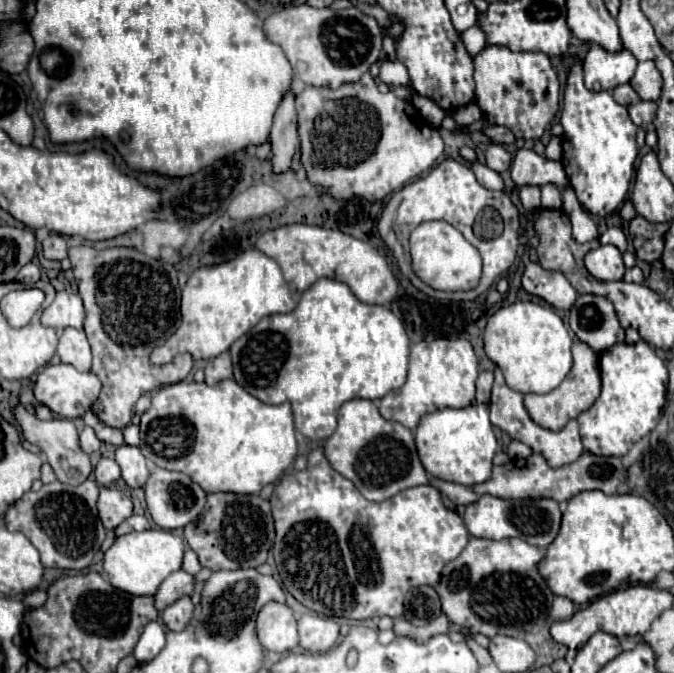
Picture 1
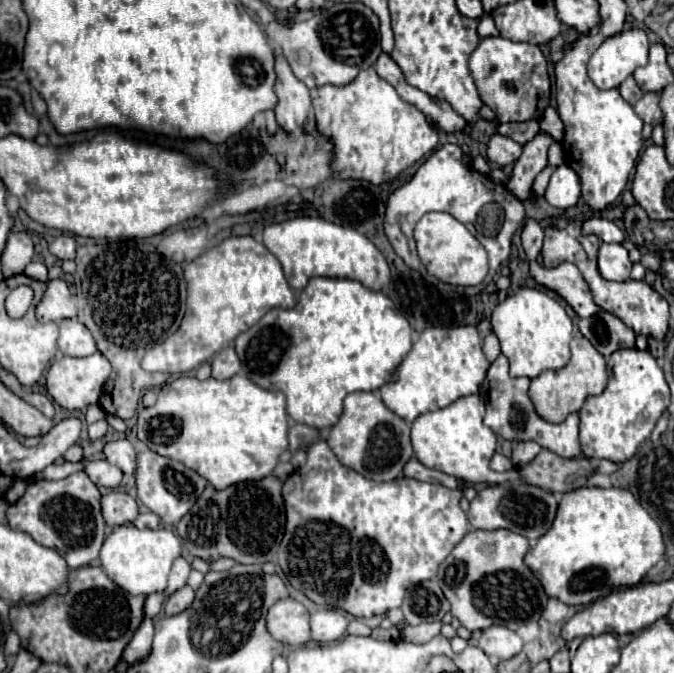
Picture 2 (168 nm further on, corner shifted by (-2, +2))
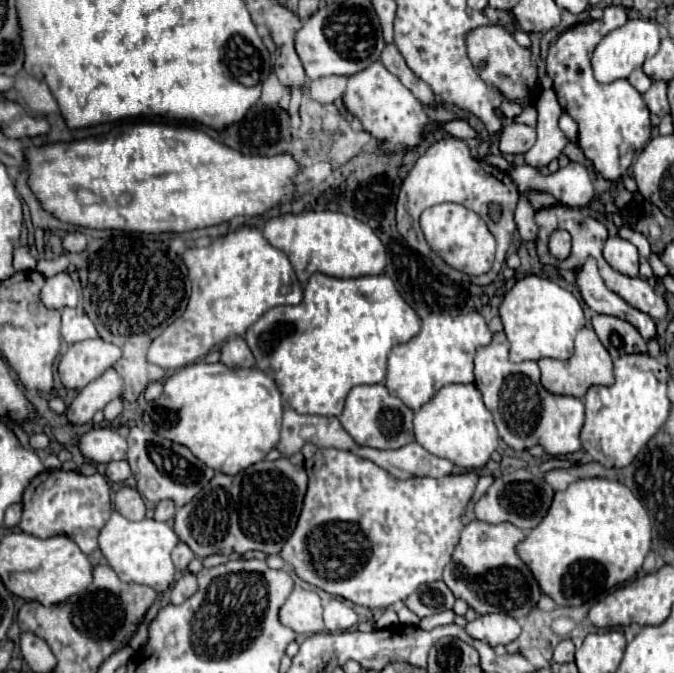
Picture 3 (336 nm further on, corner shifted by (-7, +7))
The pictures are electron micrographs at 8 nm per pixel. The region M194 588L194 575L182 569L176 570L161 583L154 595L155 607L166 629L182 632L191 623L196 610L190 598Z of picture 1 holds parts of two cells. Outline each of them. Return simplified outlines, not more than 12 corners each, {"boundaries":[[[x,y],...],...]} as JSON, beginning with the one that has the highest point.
{"boundaries":[[[176,570],[155,593],[155,607],[162,613],[179,598],[191,597],[194,575]],[[190,597],[179,598],[160,613],[166,629],[185,630],[196,607]]]}

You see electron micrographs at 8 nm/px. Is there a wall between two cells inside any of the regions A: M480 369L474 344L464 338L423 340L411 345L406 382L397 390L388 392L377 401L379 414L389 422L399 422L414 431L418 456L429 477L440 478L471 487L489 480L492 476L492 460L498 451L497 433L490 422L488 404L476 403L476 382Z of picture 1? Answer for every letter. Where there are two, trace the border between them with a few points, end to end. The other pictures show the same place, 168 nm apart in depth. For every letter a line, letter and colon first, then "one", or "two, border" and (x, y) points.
A: two, border (475, 403), (465, 407), (436, 409), (427, 413), (418, 422), (414, 430)

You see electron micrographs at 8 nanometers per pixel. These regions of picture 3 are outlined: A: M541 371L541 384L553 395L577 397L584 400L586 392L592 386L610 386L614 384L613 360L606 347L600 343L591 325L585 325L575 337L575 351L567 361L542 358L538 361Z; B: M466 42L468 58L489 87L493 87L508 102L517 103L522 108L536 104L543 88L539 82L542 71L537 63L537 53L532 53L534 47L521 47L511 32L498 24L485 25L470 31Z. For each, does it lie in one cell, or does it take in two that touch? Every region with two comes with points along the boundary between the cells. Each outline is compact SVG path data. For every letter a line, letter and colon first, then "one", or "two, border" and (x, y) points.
A: one
B: one

